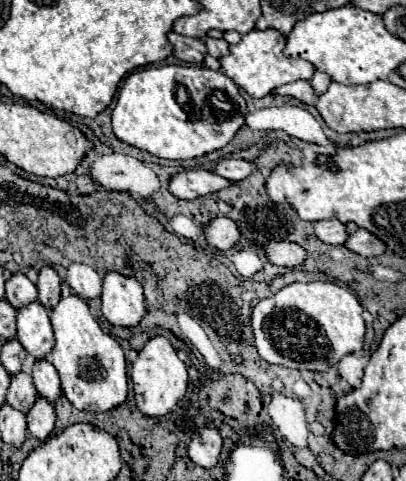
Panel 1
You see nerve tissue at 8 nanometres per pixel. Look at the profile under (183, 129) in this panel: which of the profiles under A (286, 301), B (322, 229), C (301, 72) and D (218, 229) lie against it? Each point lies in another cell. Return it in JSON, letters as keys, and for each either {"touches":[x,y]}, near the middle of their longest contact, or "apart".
{"A":"apart","B":"apart","C":{"touches":[230,78]},"D":"apart"}

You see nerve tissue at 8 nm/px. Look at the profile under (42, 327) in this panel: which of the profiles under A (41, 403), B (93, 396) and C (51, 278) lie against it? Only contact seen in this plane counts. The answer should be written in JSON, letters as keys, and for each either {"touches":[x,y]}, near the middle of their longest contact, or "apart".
{"A":"apart","B":{"touches":[52,331]},"C":{"touches":[42,304]}}

